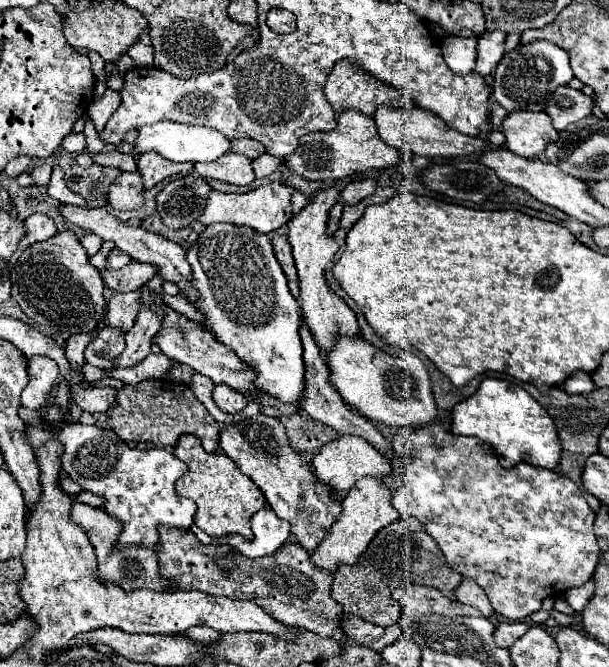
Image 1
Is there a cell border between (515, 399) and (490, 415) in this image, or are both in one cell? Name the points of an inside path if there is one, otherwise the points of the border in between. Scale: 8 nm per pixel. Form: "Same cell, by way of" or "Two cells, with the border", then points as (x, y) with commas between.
Same cell, by way of (502, 408)

